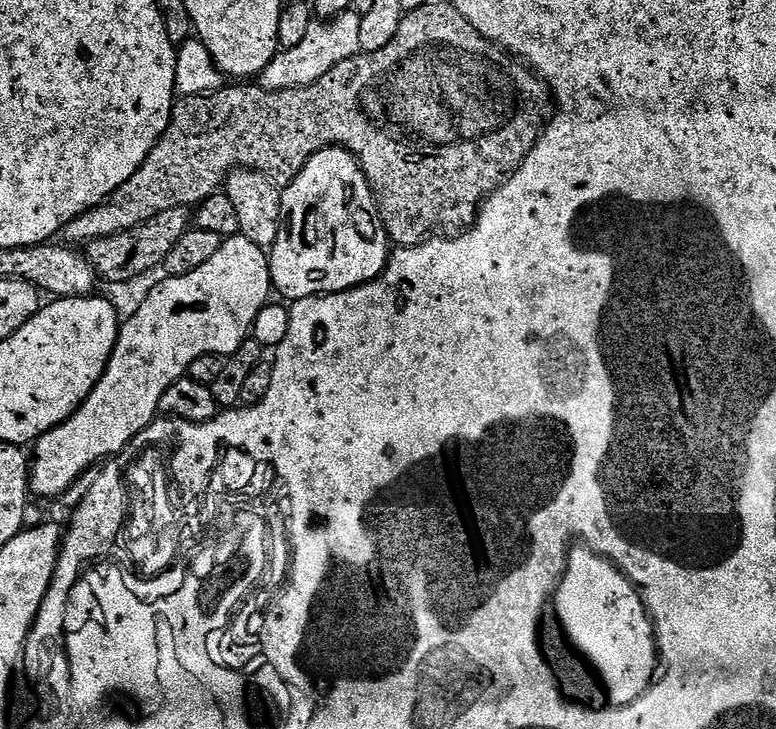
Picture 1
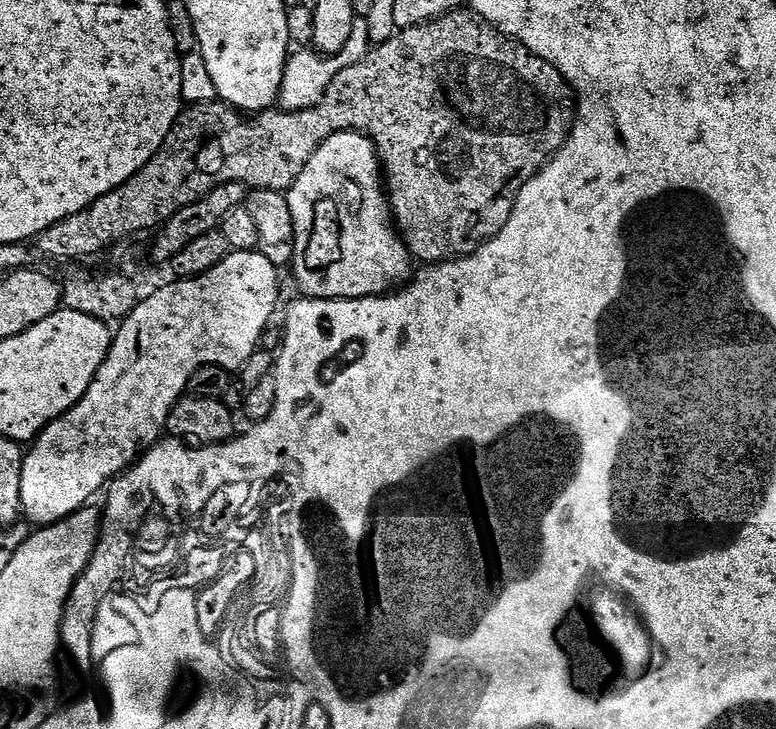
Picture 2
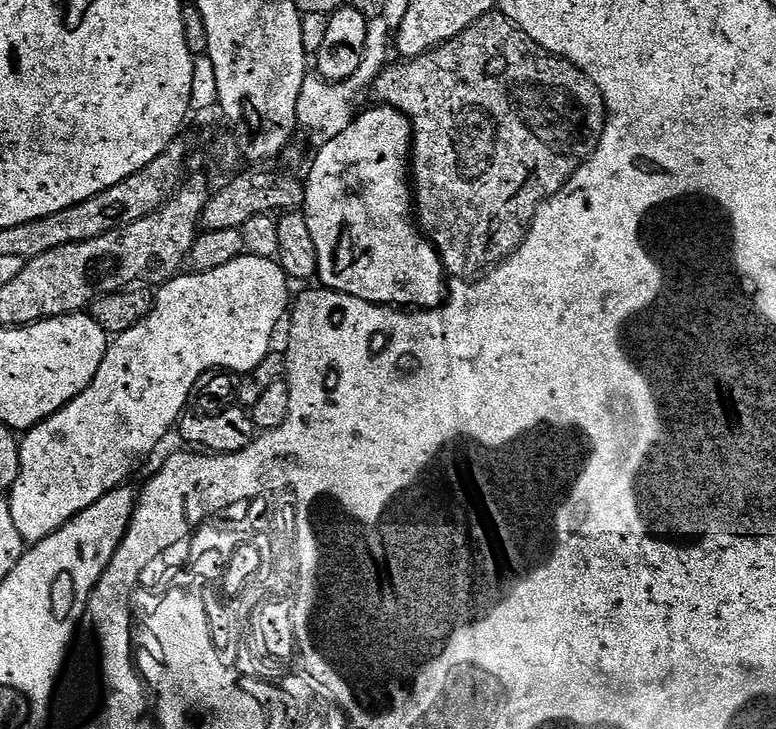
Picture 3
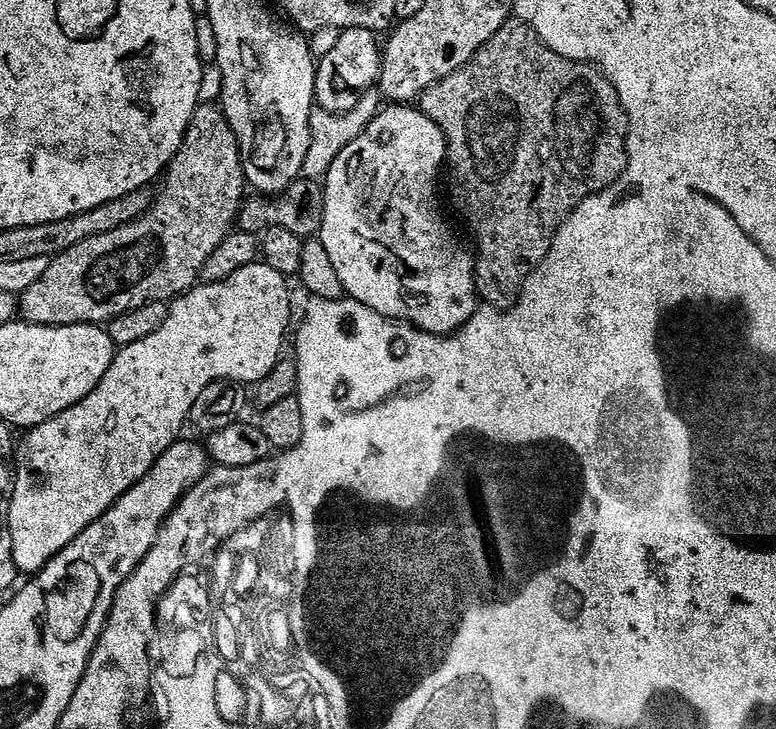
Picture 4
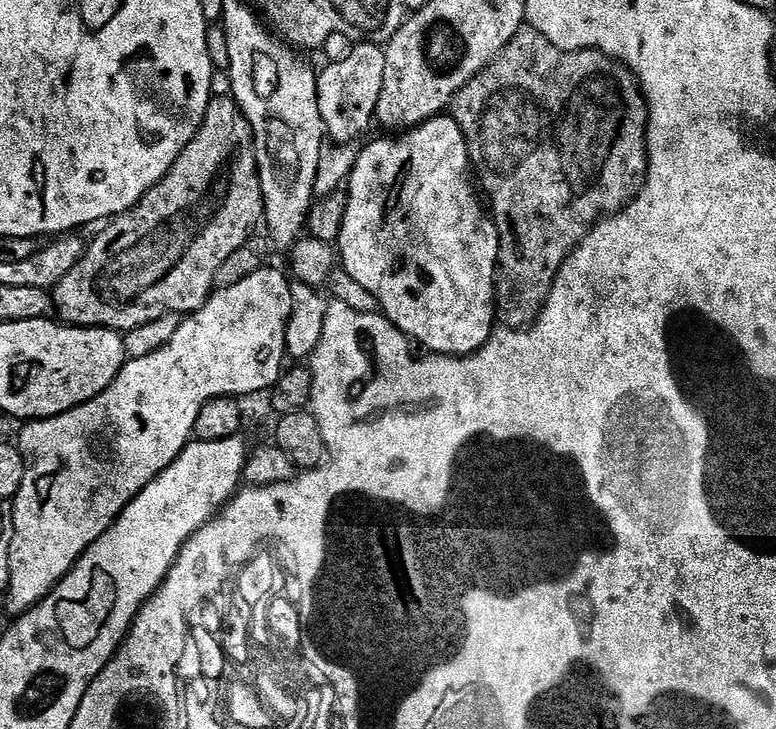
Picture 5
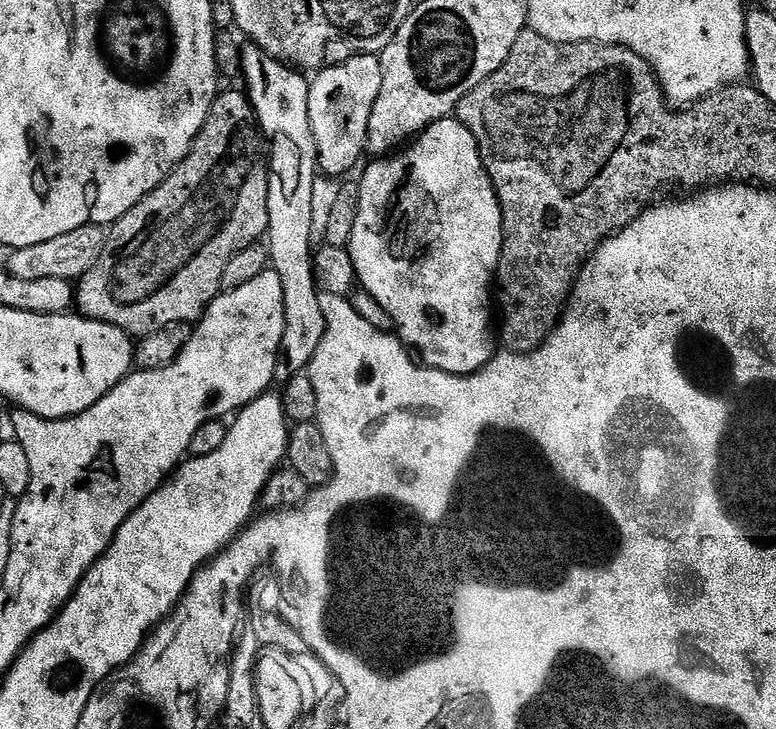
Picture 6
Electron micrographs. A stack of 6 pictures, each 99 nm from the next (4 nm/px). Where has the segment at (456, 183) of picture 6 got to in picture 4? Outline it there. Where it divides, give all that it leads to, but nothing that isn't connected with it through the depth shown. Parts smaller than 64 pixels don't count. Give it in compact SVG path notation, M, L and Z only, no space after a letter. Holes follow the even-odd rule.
M393 103L376 113L376 116L369 122L364 133L346 150L338 154L324 177L324 197L326 198L326 214L322 220L322 230L319 240L322 246L326 246L326 254L330 254L330 262L334 265L338 278L342 281L345 293L351 299L358 301L362 306L382 314L387 320L407 322L413 328L419 328L422 332L429 332L435 336L451 336L460 331L467 324L468 319L478 310L478 297L476 295L476 261L473 253L468 252L452 237L444 216L440 213L440 200L436 195L440 192L440 171L443 173L448 159L448 140L442 134L438 122L434 122L429 116L421 112L419 107L405 106Z

